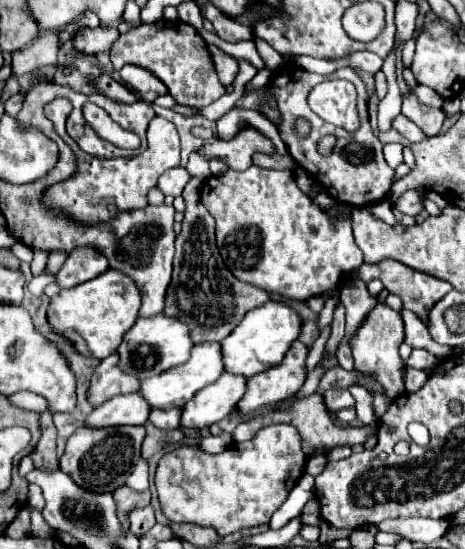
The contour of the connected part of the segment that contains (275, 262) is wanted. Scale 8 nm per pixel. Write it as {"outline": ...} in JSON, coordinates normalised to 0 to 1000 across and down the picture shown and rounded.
{"outline":[[[553,304],[531,311],[492,308],[484,319],[454,322],[437,333],[432,370],[467,406],[467,450],[497,497],[510,508],[553,519],[578,534],[660,548],[665,541],[729,526],[729,512],[783,479],[781,461],[759,439],[755,395],[729,403],[725,413],[716,413],[703,392],[639,341],[626,311],[583,311]]]}

